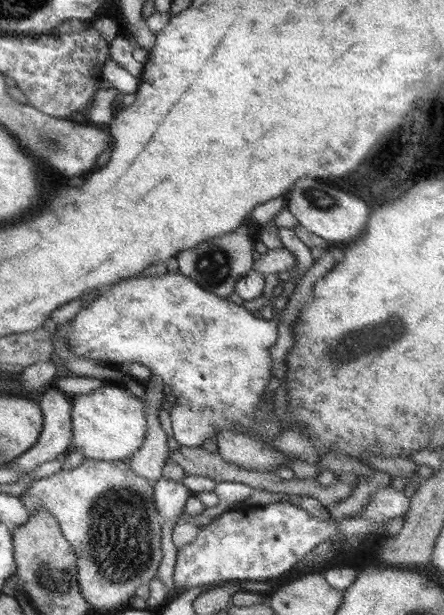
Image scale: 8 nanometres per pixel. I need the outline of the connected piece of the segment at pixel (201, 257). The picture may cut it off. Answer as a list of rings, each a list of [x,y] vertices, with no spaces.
[[[245,219],[235,231],[203,241],[193,249],[181,251],[176,255],[180,274],[197,282],[197,285],[209,290],[209,293],[215,293],[217,297],[234,298],[234,285],[253,270],[253,250],[260,240],[261,229],[260,225]]]

